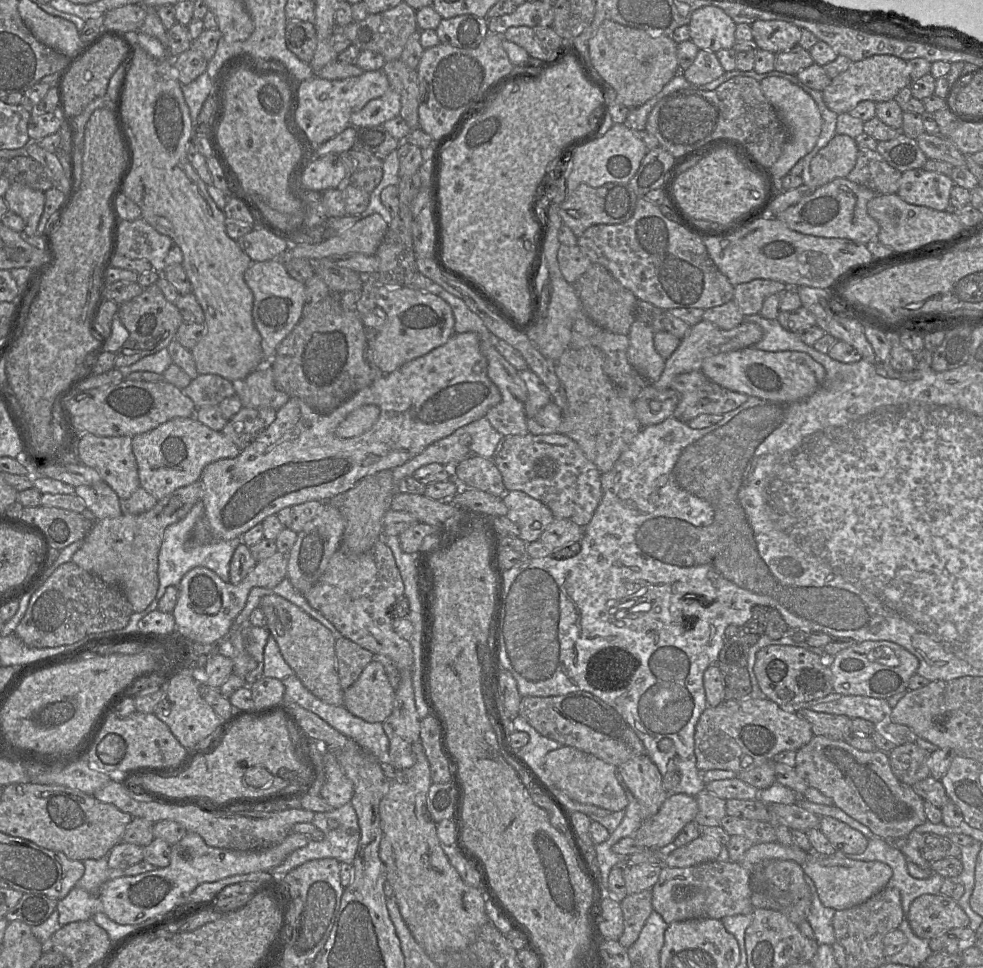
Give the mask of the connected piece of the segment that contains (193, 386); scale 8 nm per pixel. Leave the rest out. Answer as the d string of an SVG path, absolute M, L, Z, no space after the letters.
M214 374L198 375L182 390L196 408L218 406L224 399L237 394L236 384Z

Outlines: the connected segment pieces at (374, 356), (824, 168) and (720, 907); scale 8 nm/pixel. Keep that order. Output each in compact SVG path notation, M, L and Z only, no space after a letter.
M381 285L377 290L376 305L385 311L387 319L378 328L367 328L366 357L384 374L445 344L454 334L451 307L428 291Z
M836 134L811 160L810 173L816 187L825 185L836 178L846 178L856 164L858 152L859 148L855 139L848 135Z
M730 860L708 861L698 865L673 868L663 866L658 881L652 887L652 907L667 924L693 919L722 919L726 916L753 913L751 904L751 870Z

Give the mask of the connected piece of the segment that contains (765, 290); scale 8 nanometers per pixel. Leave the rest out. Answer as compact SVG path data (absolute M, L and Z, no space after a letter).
M754 279L736 285L733 300L744 316L756 315L760 313L766 297L786 289L786 284L779 281Z

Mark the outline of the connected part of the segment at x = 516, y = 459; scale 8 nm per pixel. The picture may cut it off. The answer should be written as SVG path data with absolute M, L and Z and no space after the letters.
M560 433L533 435L510 435L505 438L502 449L493 458L500 471L506 491L522 491L541 501L552 512L554 519L568 519L585 527L602 499L601 472L587 459L578 444Z

